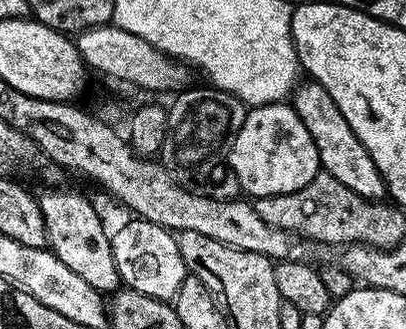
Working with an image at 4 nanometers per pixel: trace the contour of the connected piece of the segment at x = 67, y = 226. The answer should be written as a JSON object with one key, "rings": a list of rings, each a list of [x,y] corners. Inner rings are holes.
{"rings":[[[50,190],[38,198],[38,203],[44,216],[49,249],[53,250],[56,257],[64,260],[64,264],[68,264],[76,276],[92,284],[92,288],[103,292],[117,291],[120,279],[114,267],[111,235],[108,230],[106,234],[106,226],[97,208],[76,190]]]}

